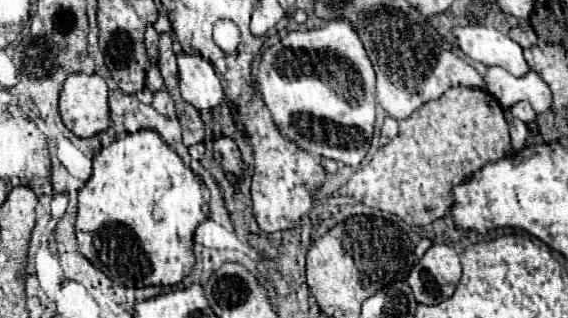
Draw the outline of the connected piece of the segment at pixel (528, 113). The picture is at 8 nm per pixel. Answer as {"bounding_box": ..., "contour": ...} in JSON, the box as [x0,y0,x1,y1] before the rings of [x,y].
{"bounding_box":[511,101,537,123],"contour":[[[521,101],[521,103],[515,103],[515,105],[511,107],[511,113],[513,113],[513,117],[515,117],[515,119],[521,119],[521,121],[525,121],[525,123],[529,123],[529,121],[537,119],[535,111],[531,109],[531,105],[529,105],[527,101]]]}

